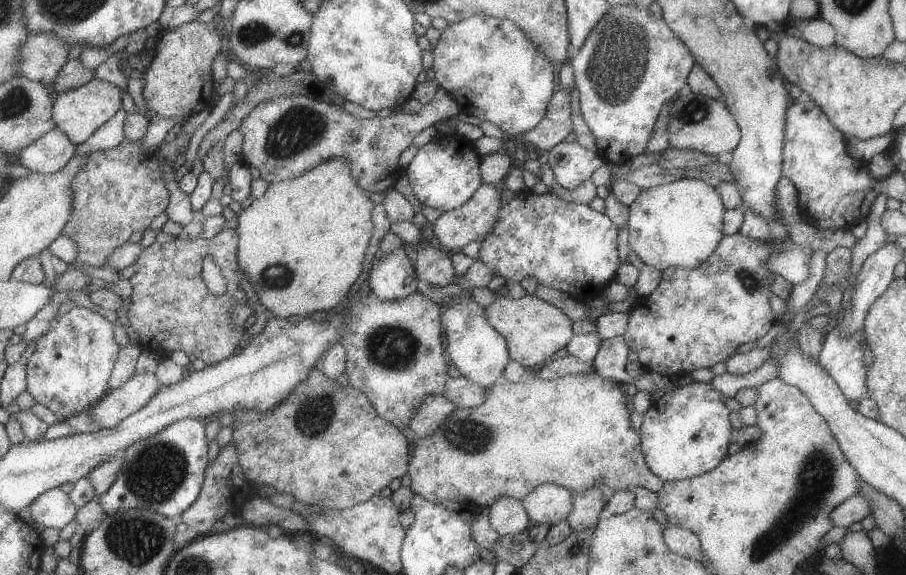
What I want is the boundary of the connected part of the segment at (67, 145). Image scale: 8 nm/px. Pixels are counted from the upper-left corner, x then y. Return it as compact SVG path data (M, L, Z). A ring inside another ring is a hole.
M59 127L28 146L17 159L30 171L55 174L76 155L77 145Z

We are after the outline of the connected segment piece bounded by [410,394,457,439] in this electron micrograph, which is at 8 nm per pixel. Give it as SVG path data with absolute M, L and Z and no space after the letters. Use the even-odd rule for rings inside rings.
M445 394L429 395L421 406L410 424L410 428L420 439L434 436L447 420L447 416L457 408L450 400L447 400Z

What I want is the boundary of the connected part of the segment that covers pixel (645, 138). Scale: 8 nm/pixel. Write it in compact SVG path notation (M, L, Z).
M610 5L610 9L599 19L597 25L591 29L589 37L583 41L583 44L578 48L577 52L572 52L569 56L570 65L573 69L574 86L579 92L579 106L581 116L587 125L587 128L594 134L596 143L593 149L598 155L603 157L606 164L621 165L630 158L637 155L643 155L646 150L646 144L650 140L650 134L653 132L655 121L658 120L658 114L667 100L670 100L683 85L686 84L686 77L689 76L690 70L693 68L694 55L686 45L675 36L672 31L663 21L653 20L648 14L647 8L642 8L636 5Z

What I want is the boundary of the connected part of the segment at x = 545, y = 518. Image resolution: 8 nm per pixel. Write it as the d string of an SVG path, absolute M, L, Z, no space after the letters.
M551 483L536 486L520 501L530 525L557 525L565 521L573 509L573 493Z

